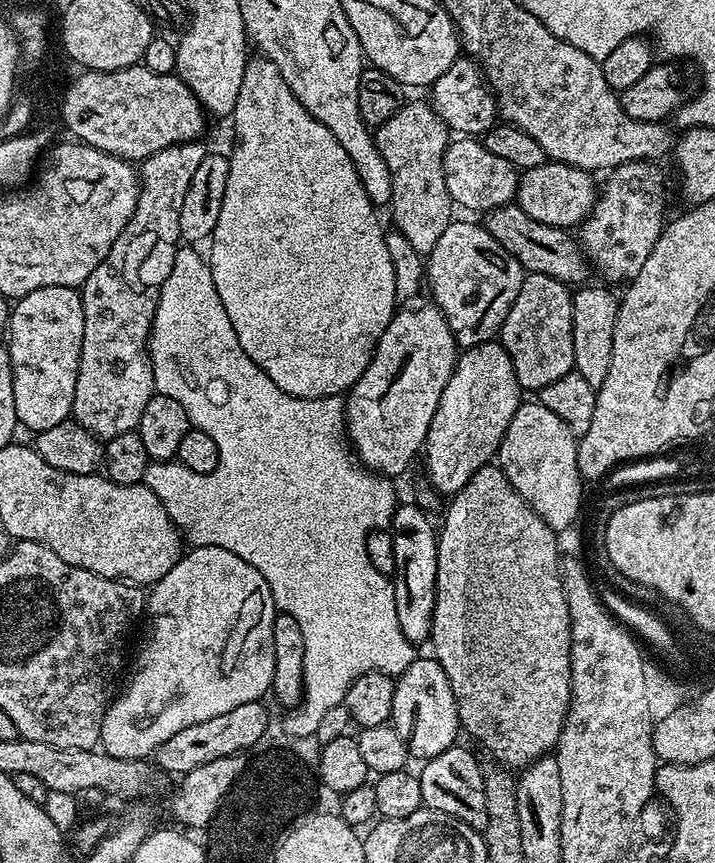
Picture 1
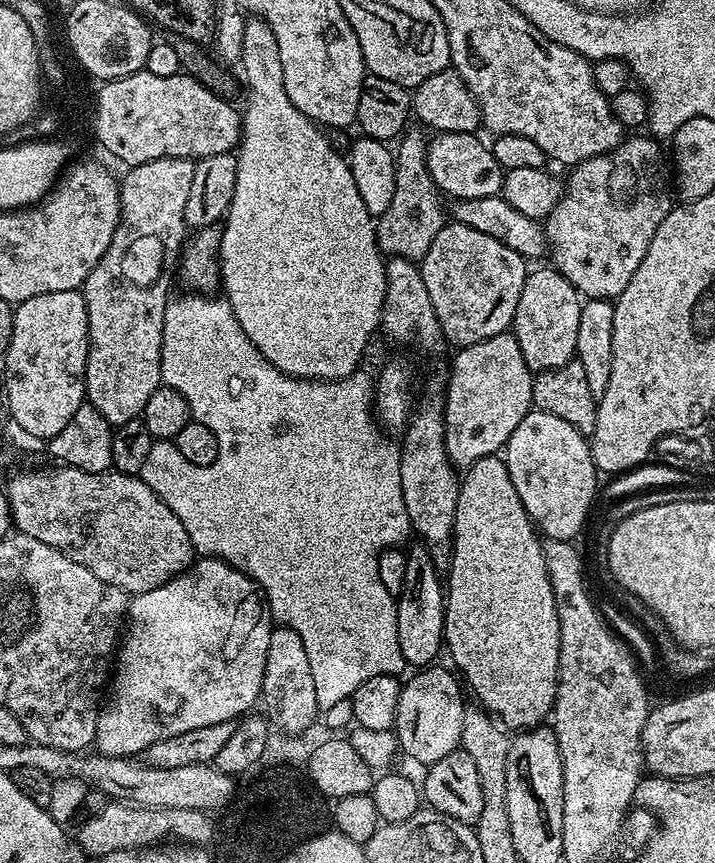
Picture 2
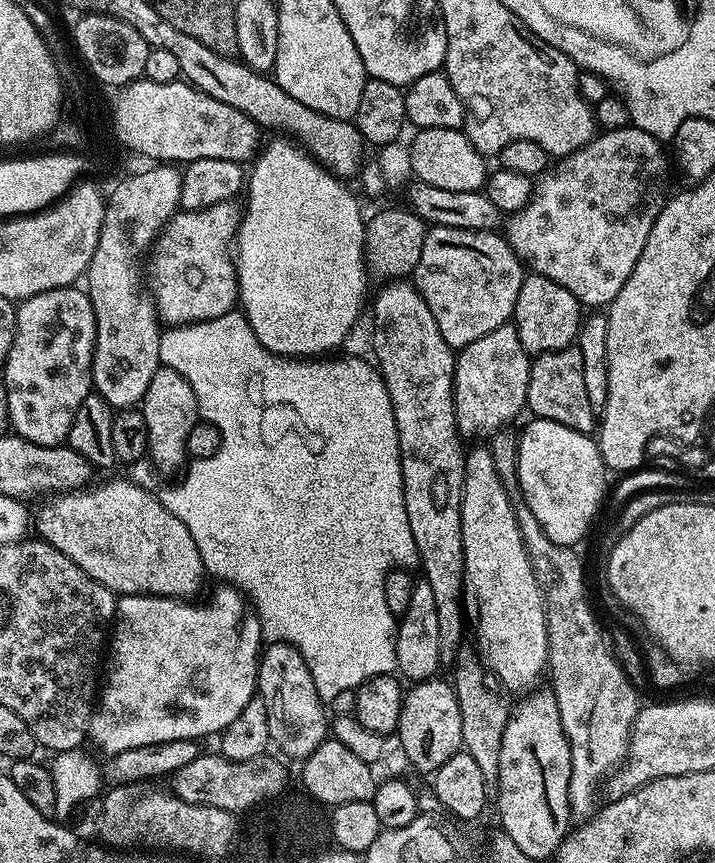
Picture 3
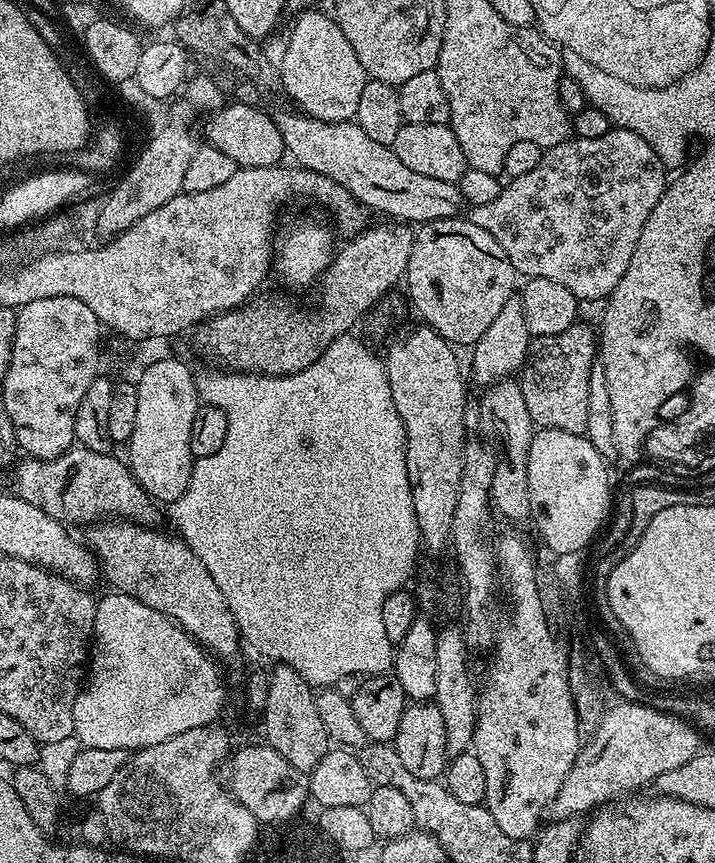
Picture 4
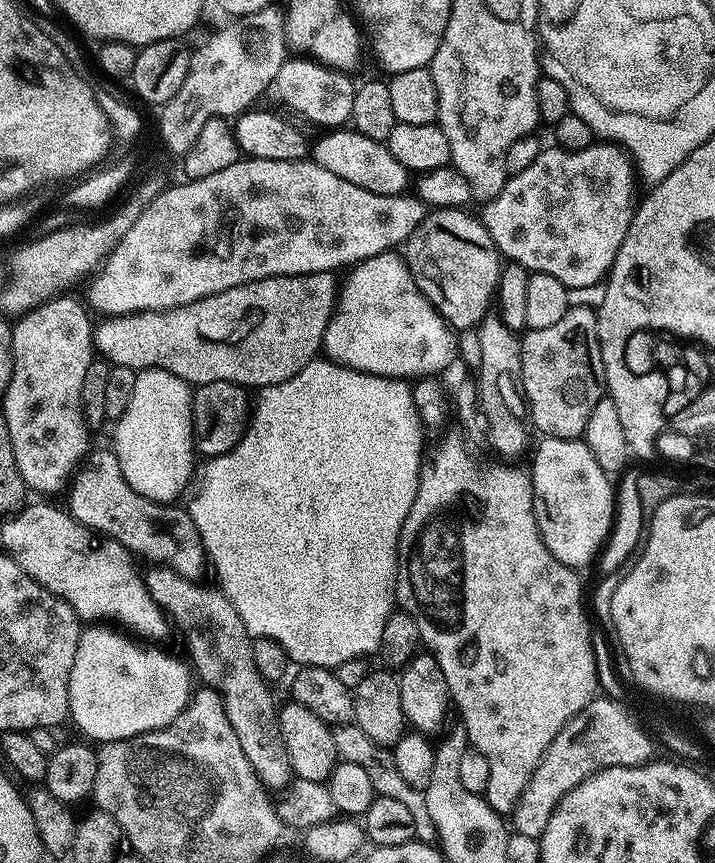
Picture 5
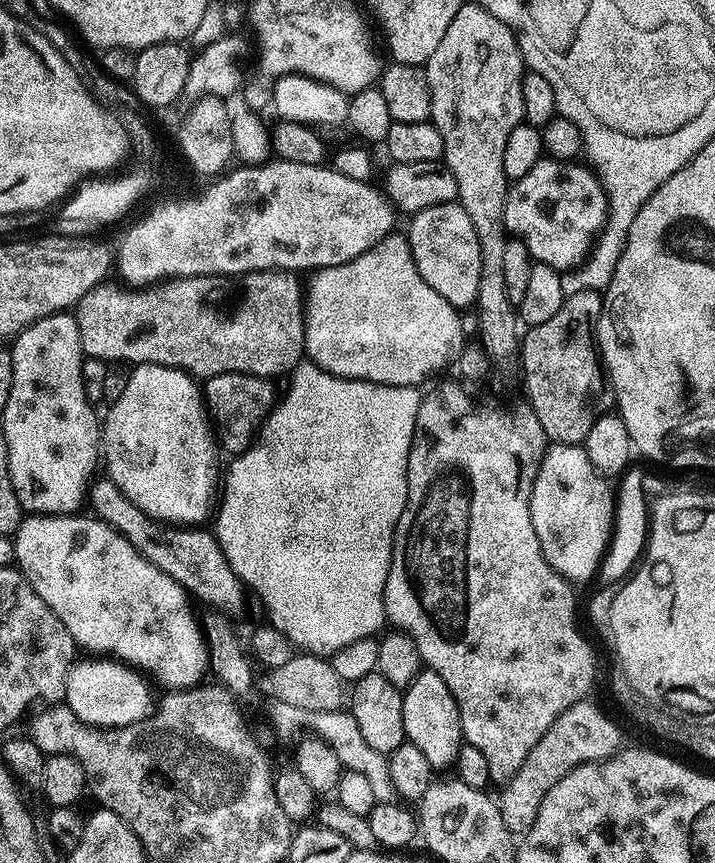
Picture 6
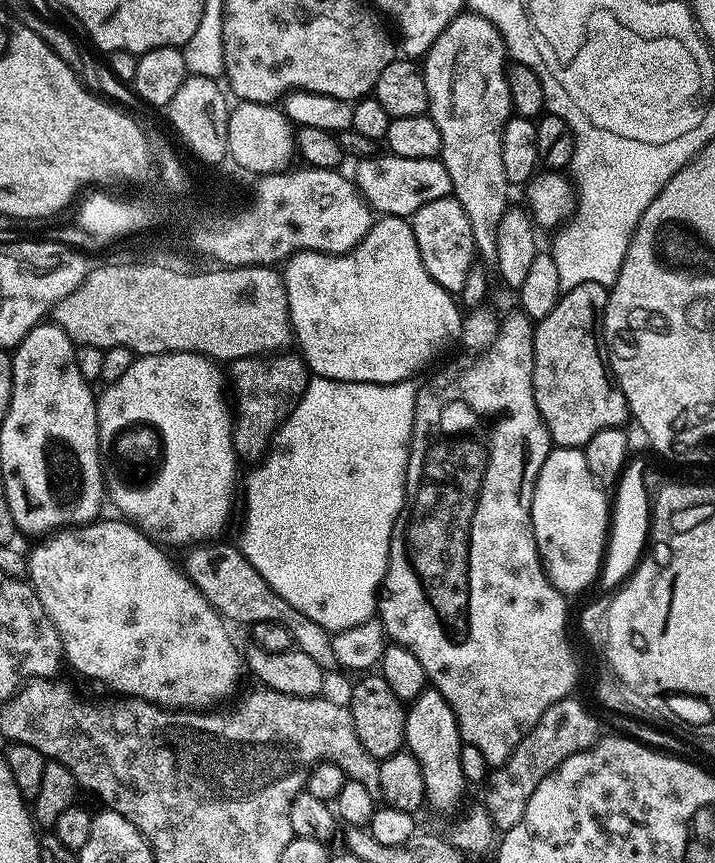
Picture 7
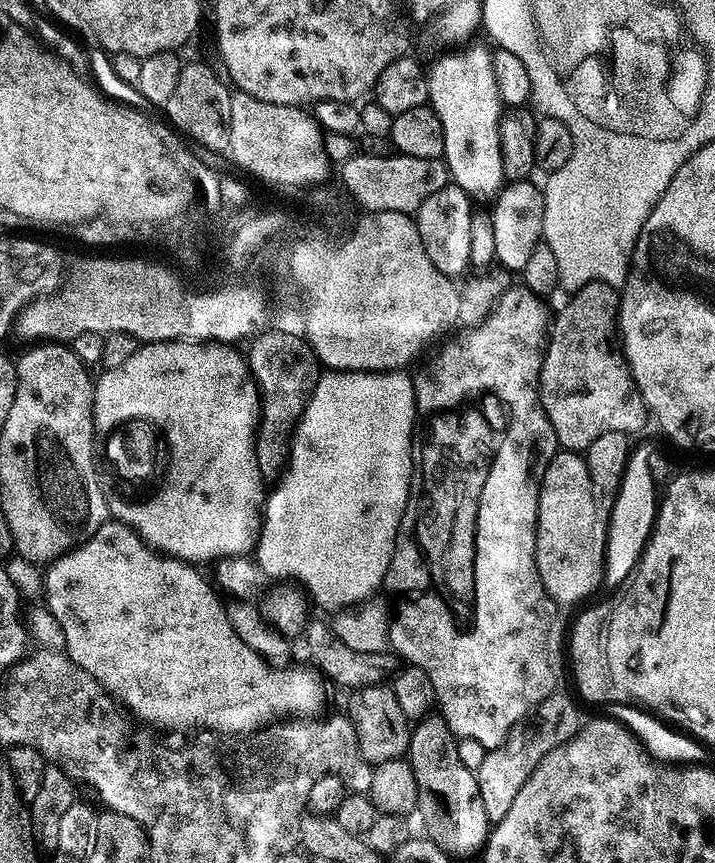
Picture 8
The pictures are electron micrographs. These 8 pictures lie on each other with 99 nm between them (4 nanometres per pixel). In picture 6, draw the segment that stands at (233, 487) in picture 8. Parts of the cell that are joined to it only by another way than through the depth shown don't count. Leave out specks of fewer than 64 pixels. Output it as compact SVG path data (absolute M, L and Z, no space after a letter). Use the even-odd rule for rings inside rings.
M137 364L131 369L126 384L126 390L122 392L122 398L111 401L108 417L102 420L102 464L108 467L107 477L111 479L134 506L150 514L156 520L162 520L165 523L183 524L185 526L200 526L205 523L204 519L209 519L210 513L214 508L214 492L212 496L212 487L217 487L218 472L216 476L216 452L218 445L214 439L213 431L210 429L210 417L204 406L202 388L199 383L188 373L171 368L170 366L158 366L157 364Z

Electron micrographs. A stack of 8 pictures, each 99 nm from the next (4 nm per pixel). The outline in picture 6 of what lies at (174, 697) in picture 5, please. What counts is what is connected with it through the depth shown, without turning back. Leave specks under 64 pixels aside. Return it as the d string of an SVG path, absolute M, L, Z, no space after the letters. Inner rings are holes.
M116 658L90 659L94 660L77 659L64 684L64 700L82 722L93 728L125 728L152 715L154 700L152 704L152 692L144 681L144 672Z

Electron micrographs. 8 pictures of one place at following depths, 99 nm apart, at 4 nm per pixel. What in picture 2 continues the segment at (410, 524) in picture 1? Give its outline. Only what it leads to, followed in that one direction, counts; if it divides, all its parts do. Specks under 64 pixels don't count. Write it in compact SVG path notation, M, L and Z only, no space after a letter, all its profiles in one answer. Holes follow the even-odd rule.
M416 542L406 552L406 574L400 595L395 597L398 622L398 646L402 646L405 665L419 670L431 665L432 660L444 648L444 598L445 585L441 573L434 566L432 555L423 543Z

